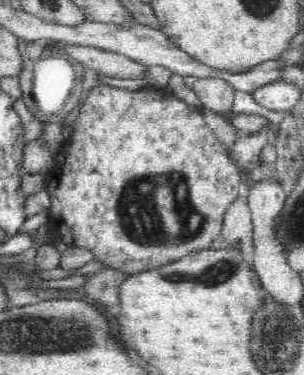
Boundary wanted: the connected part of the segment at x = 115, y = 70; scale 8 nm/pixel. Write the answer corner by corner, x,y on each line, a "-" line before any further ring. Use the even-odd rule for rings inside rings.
67,44
65,50
69,56
86,69
95,69
97,73
119,79
145,78
149,66
119,53
105,51
98,47

